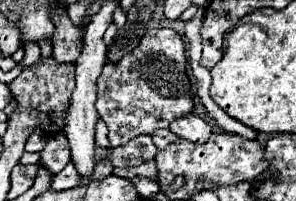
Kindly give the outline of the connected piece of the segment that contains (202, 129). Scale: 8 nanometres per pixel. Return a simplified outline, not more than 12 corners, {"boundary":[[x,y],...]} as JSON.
{"boundary":[[189,113],[169,125],[171,133],[193,143],[205,143],[211,127]]}

